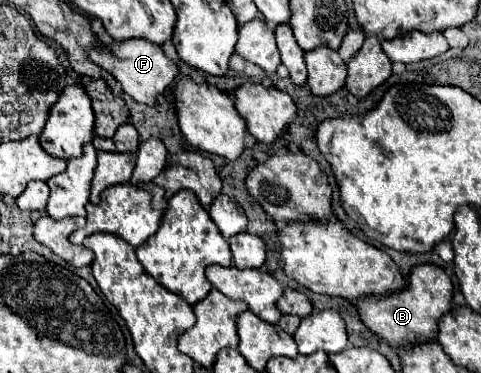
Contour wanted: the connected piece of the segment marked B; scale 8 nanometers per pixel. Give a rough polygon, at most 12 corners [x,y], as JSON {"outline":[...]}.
{"outline":[[436,264],[362,296],[360,320],[392,346],[436,340],[452,282]]}

